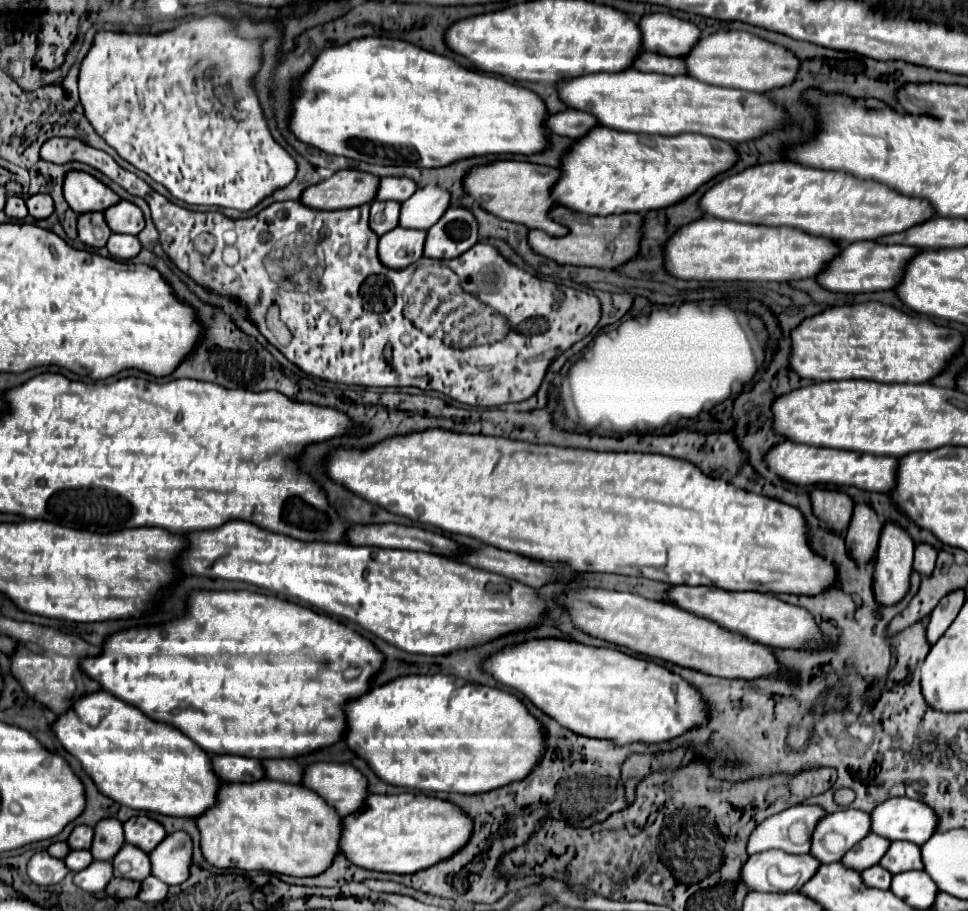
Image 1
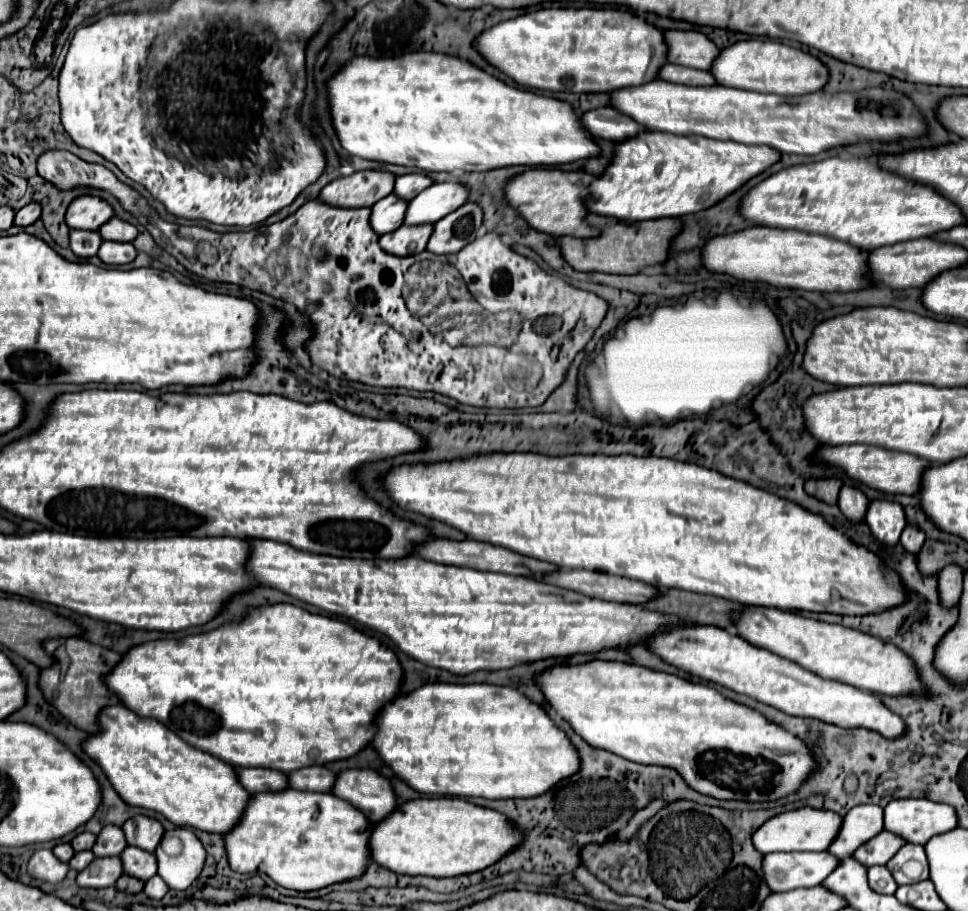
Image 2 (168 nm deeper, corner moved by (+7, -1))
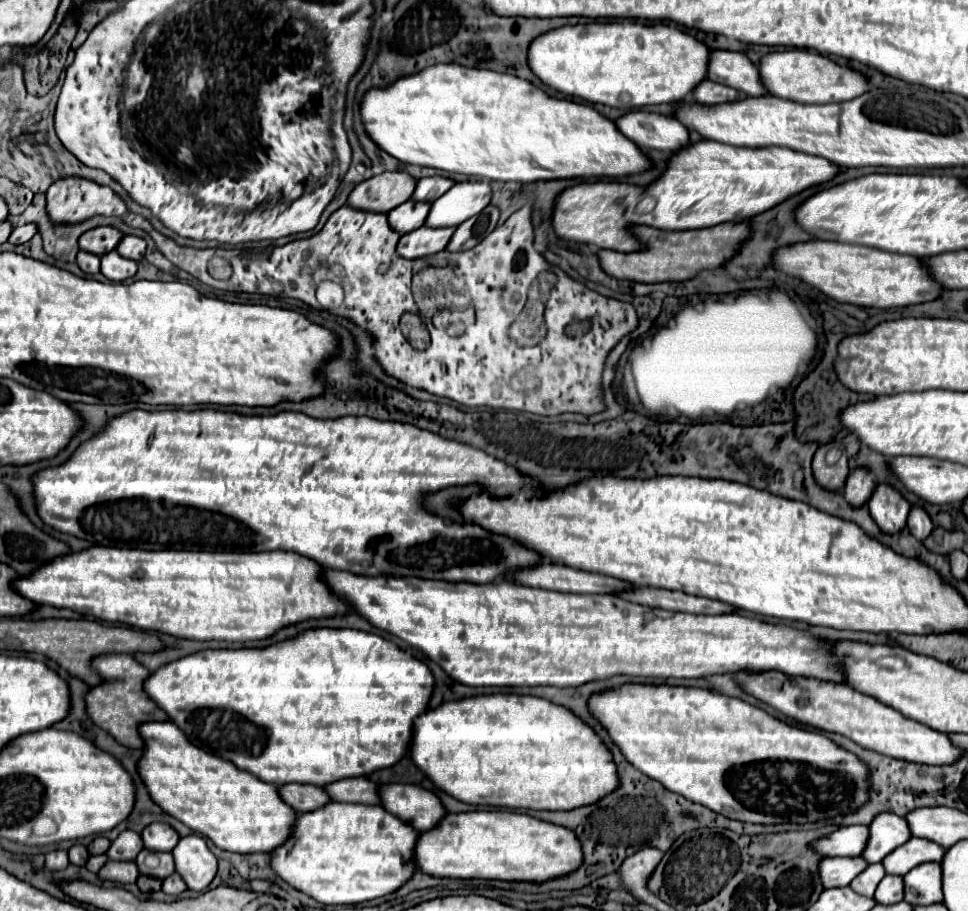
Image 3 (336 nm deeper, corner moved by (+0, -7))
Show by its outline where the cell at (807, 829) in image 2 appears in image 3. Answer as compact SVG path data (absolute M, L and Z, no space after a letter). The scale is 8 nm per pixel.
M846 825L834 833L814 839L808 847L822 857L858 857L866 847L868 827L866 825Z

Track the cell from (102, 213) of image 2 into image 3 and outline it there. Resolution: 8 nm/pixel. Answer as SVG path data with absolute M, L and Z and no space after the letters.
M108 225L94 227L88 233L80 235L80 249L96 253L96 255L104 255L104 253L116 249L120 237L122 237L122 233L116 227L108 227Z

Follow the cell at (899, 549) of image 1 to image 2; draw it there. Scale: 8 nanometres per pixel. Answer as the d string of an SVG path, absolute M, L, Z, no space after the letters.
M877 499L869 505L865 521L871 533L885 545L897 545L899 535L907 525L903 507L895 501L885 501L885 499Z

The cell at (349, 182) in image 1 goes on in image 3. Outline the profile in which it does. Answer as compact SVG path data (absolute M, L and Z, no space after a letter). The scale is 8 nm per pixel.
M382 173L358 183L350 195L348 205L360 211L388 213L400 203L408 201L416 187L416 179L406 173Z

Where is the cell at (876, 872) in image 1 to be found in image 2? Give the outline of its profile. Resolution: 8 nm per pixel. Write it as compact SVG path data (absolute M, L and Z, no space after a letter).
M871 867L869 869L869 887L881 895L893 895L897 891L897 883L887 867Z

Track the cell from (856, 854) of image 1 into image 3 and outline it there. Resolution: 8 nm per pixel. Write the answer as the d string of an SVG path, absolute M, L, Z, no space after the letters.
M912 837L904 847L896 847L892 855L886 855L882 865L888 875L906 875L912 867L924 863L924 861L940 861L944 855L944 847L928 841Z

